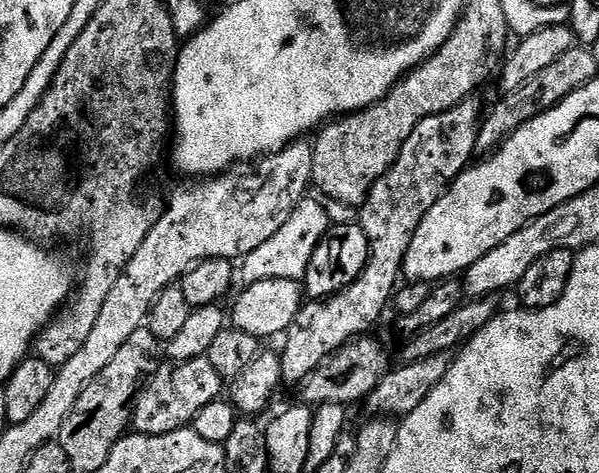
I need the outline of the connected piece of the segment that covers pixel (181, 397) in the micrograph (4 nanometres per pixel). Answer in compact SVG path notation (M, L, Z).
M205 357L174 363L161 362L148 382L140 389L132 408L131 430L137 435L165 435L185 430L192 420L206 405L221 398L226 387L225 380L220 378L218 369Z

